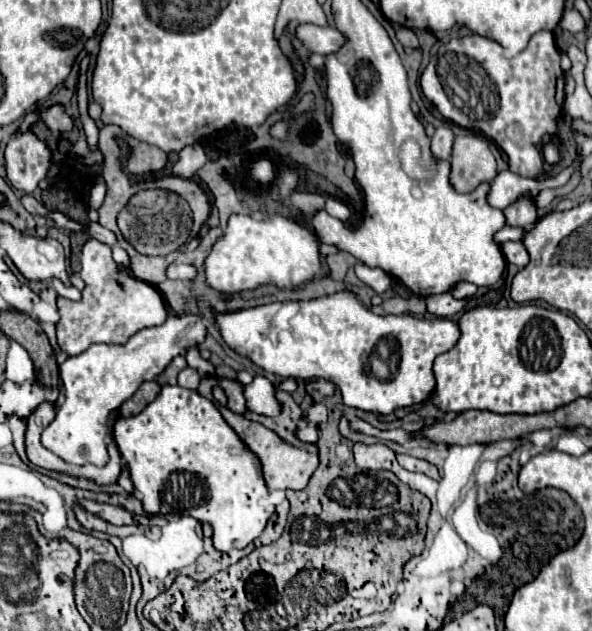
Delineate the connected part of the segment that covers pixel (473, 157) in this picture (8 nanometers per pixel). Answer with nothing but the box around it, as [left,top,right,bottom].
[452,135,496,193]

